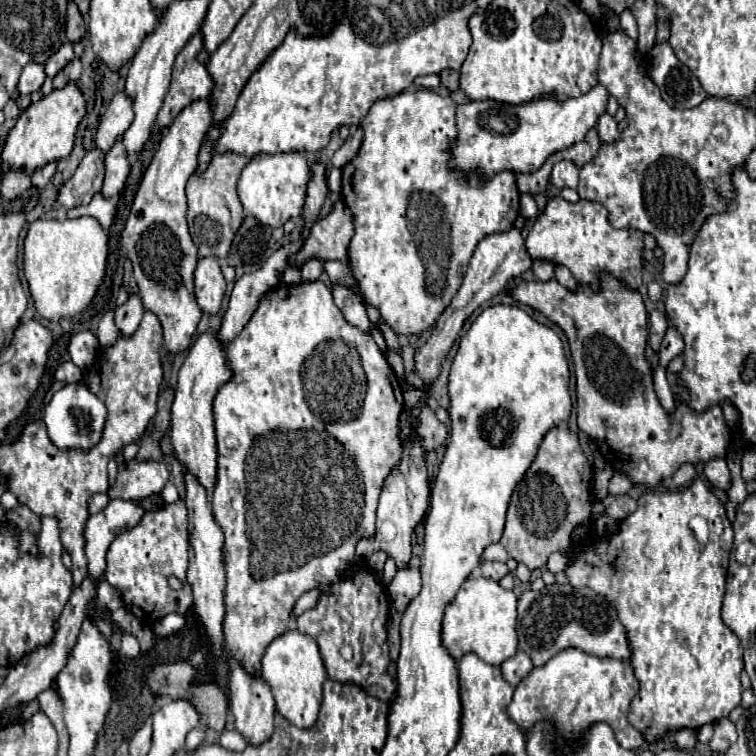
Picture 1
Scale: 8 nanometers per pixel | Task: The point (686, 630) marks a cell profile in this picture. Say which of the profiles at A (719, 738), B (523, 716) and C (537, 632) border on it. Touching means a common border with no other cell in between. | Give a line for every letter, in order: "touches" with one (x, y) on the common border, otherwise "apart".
A: touches (720, 718)
B: touches (630, 704)
C: touches (616, 609)

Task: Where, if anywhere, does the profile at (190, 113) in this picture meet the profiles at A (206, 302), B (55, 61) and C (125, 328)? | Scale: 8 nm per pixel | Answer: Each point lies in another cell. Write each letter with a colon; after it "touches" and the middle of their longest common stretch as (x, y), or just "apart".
A: touches (194, 287)
B: apart
C: touches (142, 302)

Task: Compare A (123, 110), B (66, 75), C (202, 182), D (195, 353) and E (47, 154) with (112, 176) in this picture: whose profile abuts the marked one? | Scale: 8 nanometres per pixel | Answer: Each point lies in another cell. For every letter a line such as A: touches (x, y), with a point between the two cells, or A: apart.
A: touches (114, 143)
B: apart
C: apart
D: apart
E: apart

